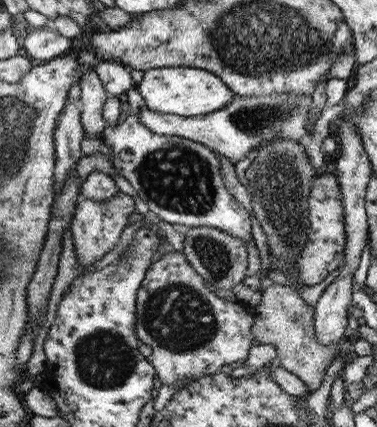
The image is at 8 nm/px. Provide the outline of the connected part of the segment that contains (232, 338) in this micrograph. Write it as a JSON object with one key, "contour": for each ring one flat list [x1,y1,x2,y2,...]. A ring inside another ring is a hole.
{"contour":[[182,251,162,253,154,258,145,280,137,293,137,336,141,342,152,348,150,359,157,367,158,377,163,384,188,384,190,380,202,379,212,373,219,372,220,368,232,362,244,362,249,358,252,348,253,324,256,316,254,308,240,302,230,302,220,298,212,292,207,281,193,268]]}

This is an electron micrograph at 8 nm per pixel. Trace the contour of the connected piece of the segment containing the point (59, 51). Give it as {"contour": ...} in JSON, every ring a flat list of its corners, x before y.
{"contour":[[40,28,28,33,23,42,23,49,28,57,36,60,52,60,60,57,72,45,72,39,58,34,56,30]]}

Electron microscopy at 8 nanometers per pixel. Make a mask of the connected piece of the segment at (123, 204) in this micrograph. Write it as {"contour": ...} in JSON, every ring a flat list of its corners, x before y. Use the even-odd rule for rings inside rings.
{"contour":[[119,192,114,199,104,203,84,198,83,202,76,206,70,224,78,266,80,268,90,268,110,250,114,250,114,246,120,244,118,240,120,240,125,227,128,226,130,216,136,213,134,200,122,192]]}

